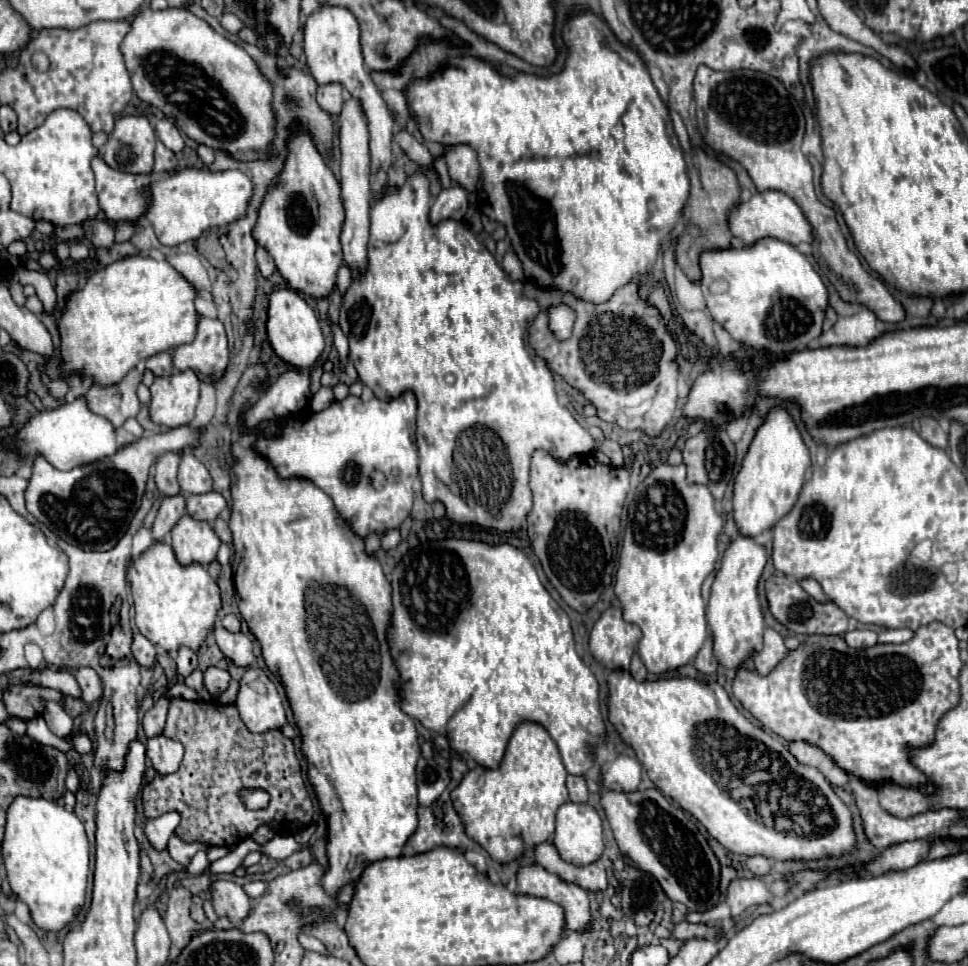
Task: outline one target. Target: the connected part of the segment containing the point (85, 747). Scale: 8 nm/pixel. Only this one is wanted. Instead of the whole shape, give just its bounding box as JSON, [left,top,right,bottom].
[69,734,93,754]

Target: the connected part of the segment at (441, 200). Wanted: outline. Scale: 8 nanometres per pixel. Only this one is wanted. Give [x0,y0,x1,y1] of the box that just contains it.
[429,186,467,224]

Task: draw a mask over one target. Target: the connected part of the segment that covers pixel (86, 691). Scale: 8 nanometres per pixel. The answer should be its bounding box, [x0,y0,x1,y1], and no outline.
[75,668,103,702]

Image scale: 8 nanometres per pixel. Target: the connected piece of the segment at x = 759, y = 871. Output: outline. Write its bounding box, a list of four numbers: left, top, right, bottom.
[747,856,771,876]

